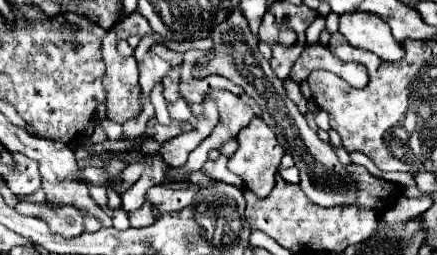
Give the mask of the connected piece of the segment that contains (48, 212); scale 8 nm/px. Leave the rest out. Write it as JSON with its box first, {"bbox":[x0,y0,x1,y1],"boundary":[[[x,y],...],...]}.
{"bbox":[17,202,83,238],"boundary":[[[19,202],[17,206],[21,206],[21,214],[43,218],[49,230],[63,238],[75,238],[83,232],[83,212],[75,206],[47,206],[33,202]]]}

